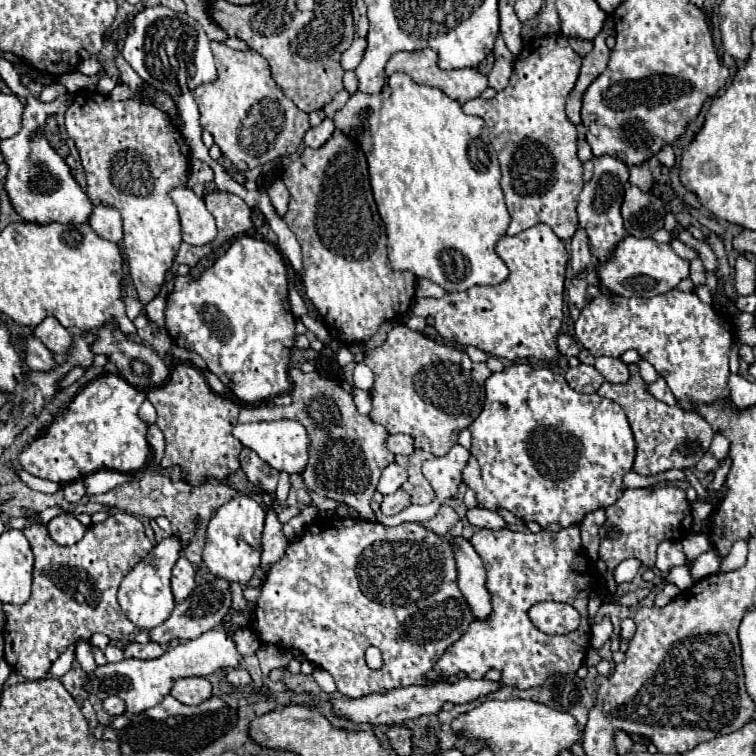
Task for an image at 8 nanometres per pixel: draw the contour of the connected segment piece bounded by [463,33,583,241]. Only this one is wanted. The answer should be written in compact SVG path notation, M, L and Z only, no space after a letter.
M557 33L551 37L539 37L525 45L515 61L511 81L507 89L499 91L493 99L471 99L463 105L467 115L481 117L489 127L491 145L495 147L501 163L501 189L505 193L505 203L511 215L511 225L507 235L517 235L537 223L545 223L553 233L565 241L571 239L579 227L577 221L577 203L583 189L583 163L577 159L577 131L565 115L565 99L575 87L583 57L579 57L565 35Z

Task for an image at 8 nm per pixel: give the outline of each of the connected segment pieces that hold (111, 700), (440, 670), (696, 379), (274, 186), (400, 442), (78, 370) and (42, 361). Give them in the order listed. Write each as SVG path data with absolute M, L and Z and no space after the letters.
M111 695L111 697L107 697L107 699L103 701L103 709L105 709L111 717L123 715L123 713L125 713L125 701L123 701L121 697L117 697L117 695Z
M577 525L567 527L559 533L519 533L511 529L479 529L473 535L473 547L479 553L485 569L487 569L487 589L493 599L493 613L487 621L473 621L471 629L455 643L447 653L437 661L435 669L431 675L437 681L445 681L449 675L455 673L465 673L471 679L481 679L491 667L499 669L503 675L503 683L517 687L517 689L533 689L541 687L551 675L567 675L567 673L577 673L577 669L583 665L585 655L587 655L587 645L577 645L583 649L569 649L569 635L545 635L541 633L531 619L527 617L527 611L531 605L539 601L565 601L573 605L581 613L581 625L577 629L577 635L585 637L589 635L589 623L587 623L587 601L593 591L601 591L601 575L593 567L593 563L587 563L587 555L583 553L581 547L581 531Z
M671 289L663 295L655 295L651 299L645 297L621 297L615 293L599 291L597 297L585 301L585 307L579 313L575 323L575 337L577 341L593 355L593 357L619 357L619 351L635 349L645 361L649 361L657 373L667 381L671 393L677 399L677 405L683 411L695 411L695 407L703 403L715 401L729 401L729 351L733 345L733 329L731 325L721 319L711 305L703 303L695 291L679 291Z
M273 179L273 181L265 187L265 191L267 191L273 207L277 209L277 213L279 213L279 215L285 215L285 213L287 213L287 205L289 205L289 191L287 191L287 187L283 185L283 181L281 181L281 179Z
M403 433L391 435L387 441L387 447L397 453L397 455L413 455L415 453L415 445L413 445L413 437L407 437Z
M77 365L77 367L73 367L73 369L71 369L71 371L69 371L61 381L59 381L59 387L63 387L63 389L65 389L65 387L73 385L79 377L83 377L83 375L85 375L85 371L87 371L87 367L79 367L79 365Z
M37 337L25 341L25 351L27 351L25 363L29 365L31 371L53 371L57 367L53 353Z

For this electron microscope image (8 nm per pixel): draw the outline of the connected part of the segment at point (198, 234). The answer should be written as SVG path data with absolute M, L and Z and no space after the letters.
M179 187L169 193L179 209L183 241L189 245L207 245L215 239L217 227L215 217L207 211L201 197L197 197L189 187Z

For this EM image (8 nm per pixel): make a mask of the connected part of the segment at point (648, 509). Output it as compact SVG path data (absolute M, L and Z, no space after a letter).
M665 485L657 489L625 489L623 497L607 507L607 521L601 527L599 557L607 563L607 569L615 569L623 559L635 557L643 567L655 565L657 545L663 541L681 541L691 533L693 517L691 505L681 487Z

